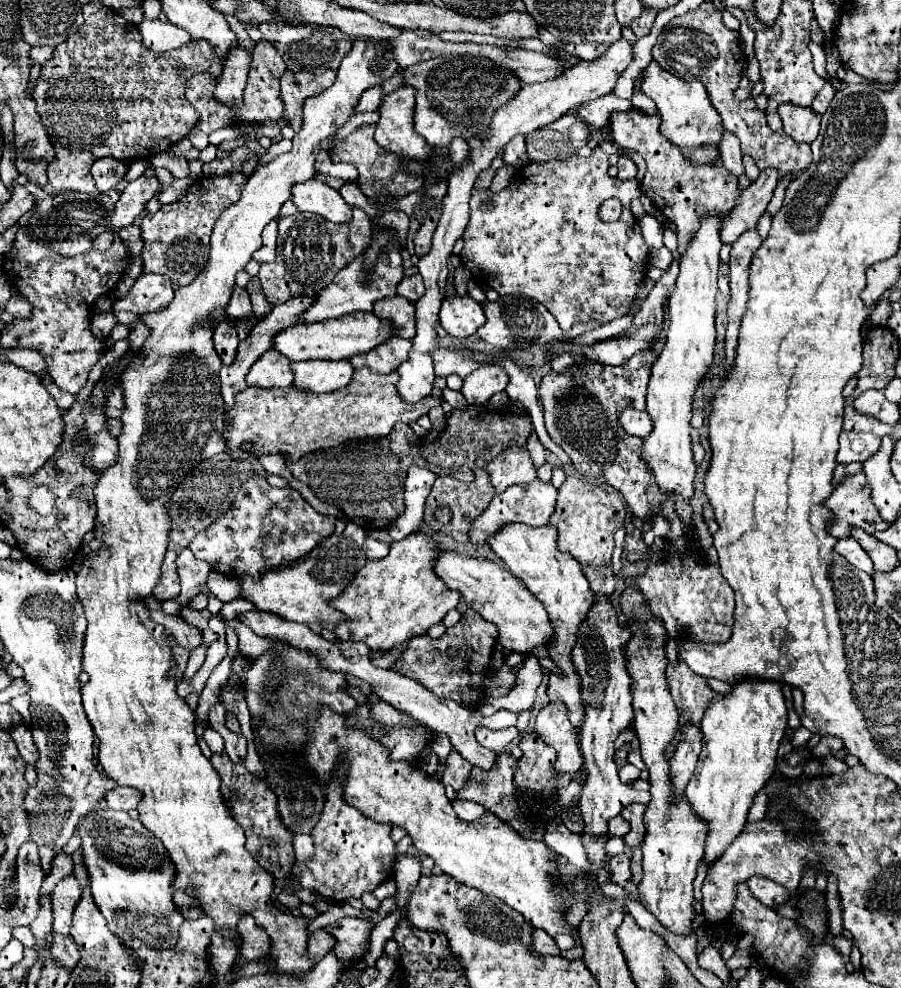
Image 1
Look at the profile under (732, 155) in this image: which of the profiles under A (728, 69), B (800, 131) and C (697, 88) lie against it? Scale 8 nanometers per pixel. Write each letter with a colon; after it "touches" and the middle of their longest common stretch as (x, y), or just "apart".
A: touches (736, 136)
B: apart
C: touches (719, 144)

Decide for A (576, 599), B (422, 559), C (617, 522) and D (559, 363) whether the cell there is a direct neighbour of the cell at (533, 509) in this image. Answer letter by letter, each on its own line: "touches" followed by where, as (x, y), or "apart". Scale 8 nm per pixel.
A: touches (512, 523)
B: apart
C: touches (555, 506)
D: apart

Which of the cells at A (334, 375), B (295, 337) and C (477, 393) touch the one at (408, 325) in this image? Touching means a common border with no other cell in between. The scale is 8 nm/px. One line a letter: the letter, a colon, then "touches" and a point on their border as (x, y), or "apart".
A: apart
B: touches (386, 320)
C: apart

